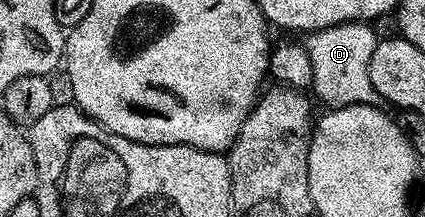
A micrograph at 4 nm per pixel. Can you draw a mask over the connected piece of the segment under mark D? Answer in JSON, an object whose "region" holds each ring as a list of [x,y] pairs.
{"region":[[[345,22],[330,28],[311,31],[304,42],[304,49],[312,66],[311,89],[317,98],[335,109],[354,104],[379,107],[383,99],[372,86],[370,64],[372,52],[378,43],[378,35],[369,23]]]}

